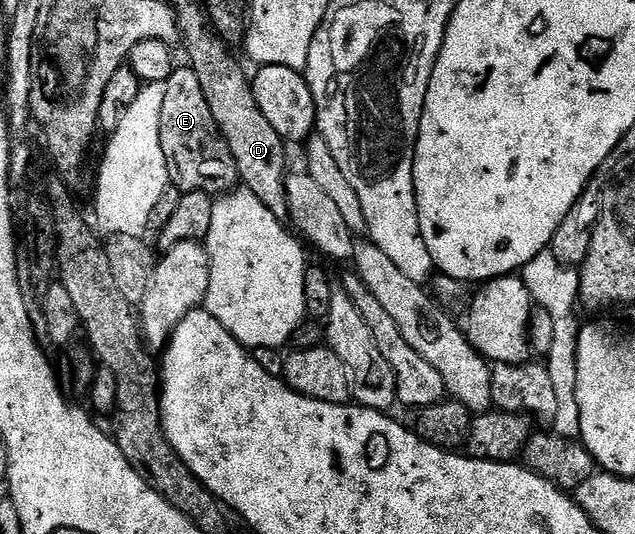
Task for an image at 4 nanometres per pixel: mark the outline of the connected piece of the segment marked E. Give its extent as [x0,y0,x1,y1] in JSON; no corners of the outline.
[161,67,240,195]

